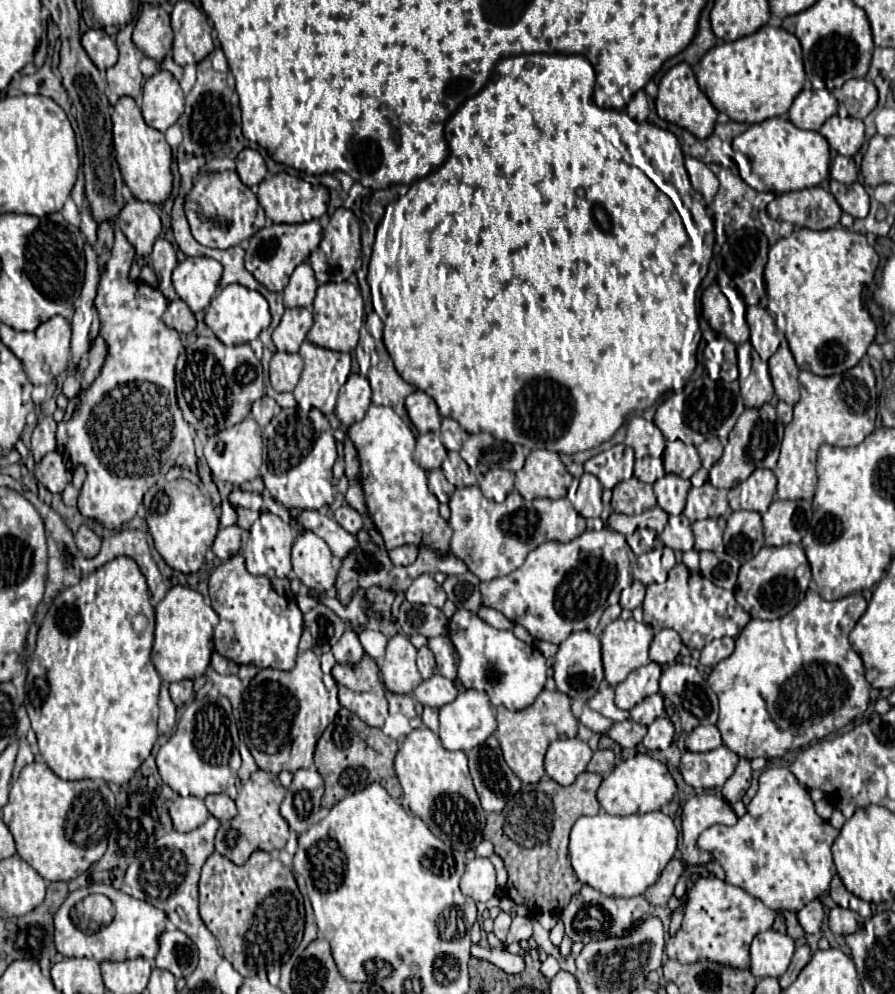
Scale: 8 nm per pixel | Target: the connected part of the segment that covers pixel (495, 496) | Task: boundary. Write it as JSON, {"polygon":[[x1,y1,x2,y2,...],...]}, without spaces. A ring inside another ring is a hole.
{"polygon":[[491,468,484,474,479,484,485,497,495,502,503,502,507,495,514,489,515,474,503,468]]}

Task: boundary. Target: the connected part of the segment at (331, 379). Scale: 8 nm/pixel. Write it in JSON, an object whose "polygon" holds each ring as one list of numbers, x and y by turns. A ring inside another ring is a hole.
{"polygon":[[307,340,301,344,299,354,305,360,305,368,301,372,301,380,298,381,297,388,293,391,297,407,306,413,312,408,319,408,323,414,331,414,335,410,337,392,345,384,351,372,351,356,345,352,333,352,327,348,319,348]]}

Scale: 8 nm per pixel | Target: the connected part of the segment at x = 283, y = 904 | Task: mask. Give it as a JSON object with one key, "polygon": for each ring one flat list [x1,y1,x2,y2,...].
{"polygon":[[263,850,253,852,251,858,249,858,243,866,235,866,231,860,227,860,227,858,221,856,219,852,213,852,213,854,207,858,207,862,205,862,203,870,201,870,201,880,199,880,199,914,201,914,201,920,205,922,205,926,211,930,211,934,219,940,219,946,221,946,221,950,223,950,223,958,229,960,229,962,233,964,233,968,235,968,241,976,255,976,255,974,257,974,257,976,265,976,265,974,267,974,267,968,273,966,275,960,277,960,277,964,287,962,289,956,291,956,291,952,299,946,299,942,301,942,301,938,303,938,303,932,301,932,301,928,299,928,301,924,299,924,299,900,297,900,297,892,299,892,299,888,297,888,297,882,295,882,295,878,293,878,291,870,285,868,285,866,281,864,281,860,273,858,269,852,263,852]]}

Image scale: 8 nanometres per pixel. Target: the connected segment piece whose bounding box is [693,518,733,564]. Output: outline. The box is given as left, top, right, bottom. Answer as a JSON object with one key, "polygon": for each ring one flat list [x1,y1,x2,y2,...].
{"polygon":[[707,518,693,522,693,534,695,534,695,550,711,550,715,552,723,563,729,564,733,558,727,554,723,542,723,533,725,530,725,518]]}

